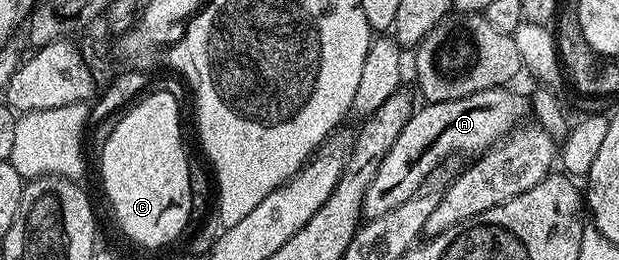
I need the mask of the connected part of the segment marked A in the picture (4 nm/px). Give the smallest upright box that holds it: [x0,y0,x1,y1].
[365,87,527,220]

